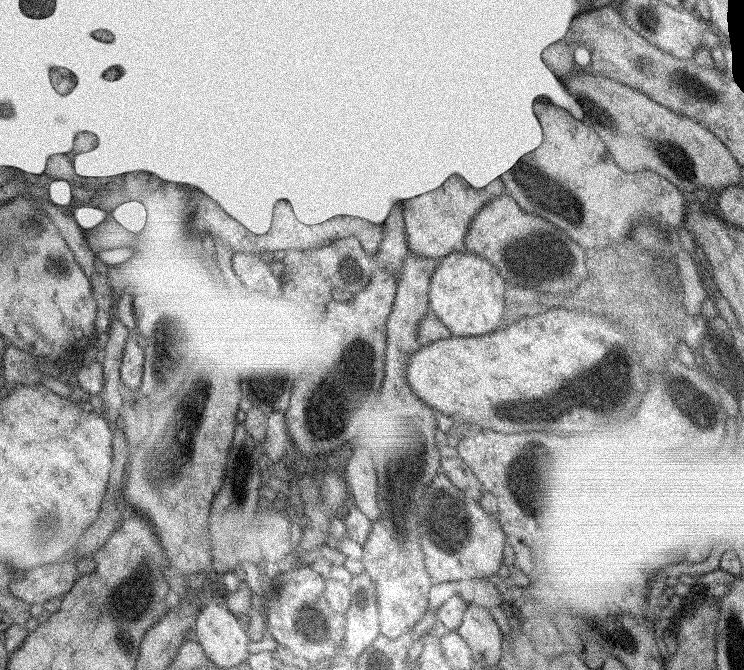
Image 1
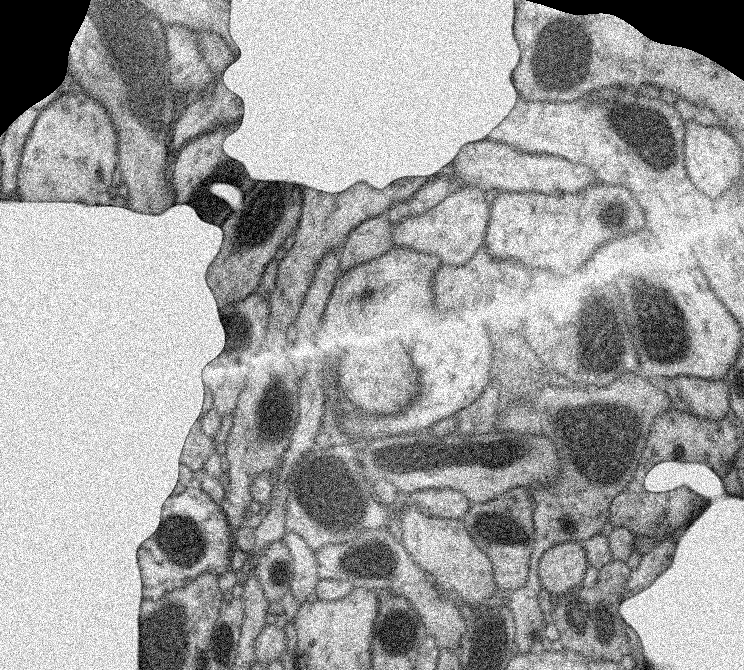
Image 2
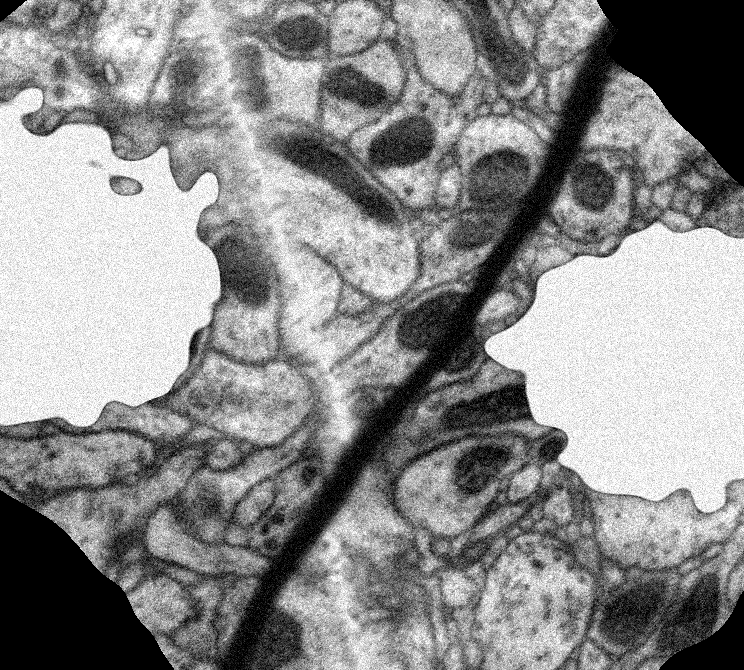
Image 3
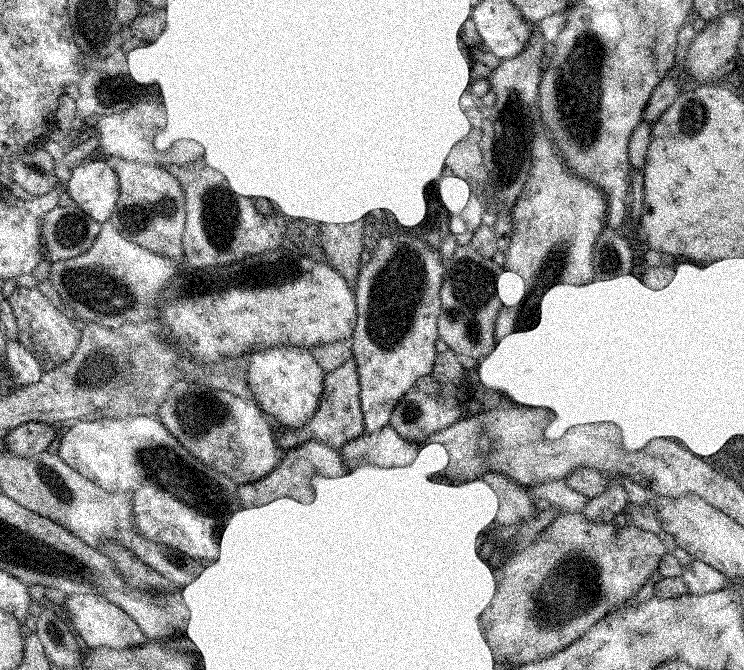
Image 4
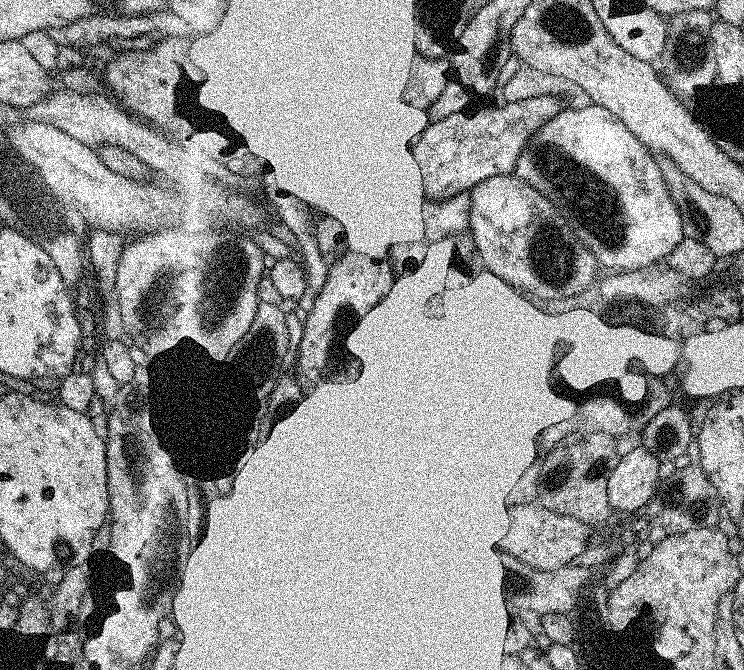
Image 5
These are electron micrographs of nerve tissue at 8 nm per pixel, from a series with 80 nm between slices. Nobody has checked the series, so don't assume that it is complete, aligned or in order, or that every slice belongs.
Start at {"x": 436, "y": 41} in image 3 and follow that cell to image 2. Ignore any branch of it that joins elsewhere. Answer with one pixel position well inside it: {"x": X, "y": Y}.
{"x": 441, "y": 544}

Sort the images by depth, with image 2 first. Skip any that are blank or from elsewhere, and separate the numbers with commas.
2, 5, 4, 3, 1

